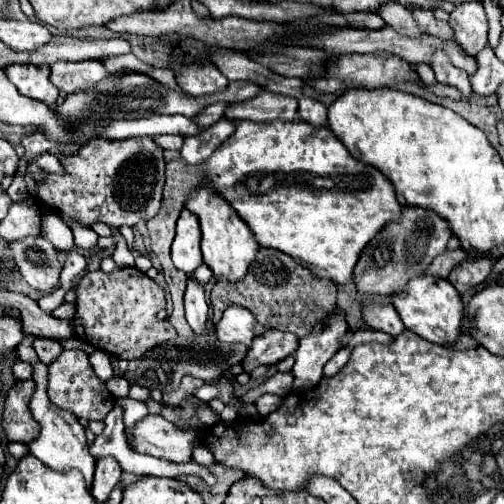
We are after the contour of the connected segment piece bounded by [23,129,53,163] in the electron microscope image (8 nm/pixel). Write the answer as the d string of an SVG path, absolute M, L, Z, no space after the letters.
M37 129L35 135L23 137L23 147L25 147L25 159L23 159L23 163L29 163L31 159L35 159L35 157L47 153L49 149L53 149L53 143L47 141L47 139L43 137L43 133Z

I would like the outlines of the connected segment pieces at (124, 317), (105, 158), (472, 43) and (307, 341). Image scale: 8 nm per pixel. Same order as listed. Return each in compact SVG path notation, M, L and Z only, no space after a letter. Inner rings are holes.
M115 267L111 273L89 271L81 277L75 293L77 311L71 319L73 337L87 341L95 349L131 361L141 359L151 347L177 337L169 321L157 321L157 313L165 309L165 289L137 267Z
M133 137L123 141L91 139L77 153L61 157L69 177L47 175L43 185L37 185L37 199L45 207L53 207L67 225L79 221L93 225L97 221L121 227L135 227L139 221L149 221L159 213L165 159L163 149L151 137Z
M481 1L459 3L451 13L451 29L455 41L471 55L477 55L487 43L487 17Z
M335 313L329 327L317 337L301 337L293 365L293 391L309 391L323 377L323 365L341 349L341 339L347 335L347 315Z

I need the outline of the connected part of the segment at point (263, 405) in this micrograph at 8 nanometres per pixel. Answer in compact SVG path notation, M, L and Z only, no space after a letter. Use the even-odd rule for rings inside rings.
M265 393L265 395L261 395L259 399L257 399L257 407L259 407L259 411L261 411L261 415L265 417L265 415L269 415L271 411L275 411L275 409L279 409L281 407L281 403L283 403L283 399L285 397L279 397L279 395L271 395L271 393Z

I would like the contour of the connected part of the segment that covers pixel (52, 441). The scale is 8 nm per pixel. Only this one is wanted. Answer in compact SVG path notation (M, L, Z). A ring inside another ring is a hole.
M25 335L23 341L21 341L19 347L17 347L19 359L33 365L33 379L35 379L35 383L37 383L35 395L33 395L33 399L31 399L31 403L29 403L29 409L31 409L35 421L41 425L41 435L39 435L35 441L31 441L27 447L29 447L29 451L31 451L31 455L35 455L37 459L41 459L47 467L51 467L51 469L55 469L55 471L71 471L71 469L81 471L83 477L85 477L85 481L87 481L87 489L91 489L91 479L93 479L93 475L95 475L95 459L91 457L91 453L89 453L89 449L87 449L85 429L79 425L77 417L75 417L71 411L59 409L59 407L55 407L55 405L49 401L49 397L47 397L47 365L43 365L43 363L37 359L37 355L35 355L35 351L33 351L33 347L31 347L33 341L35 341L35 337Z

